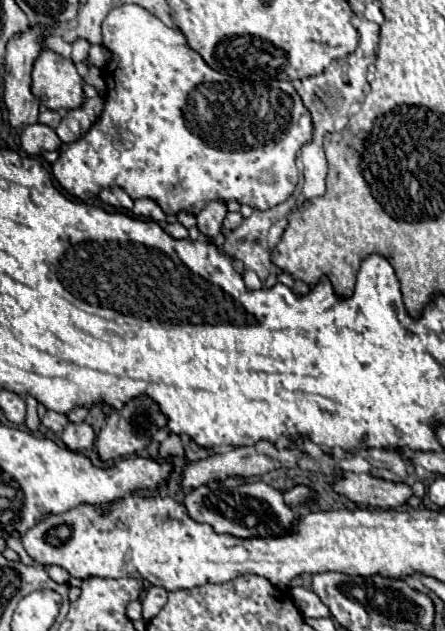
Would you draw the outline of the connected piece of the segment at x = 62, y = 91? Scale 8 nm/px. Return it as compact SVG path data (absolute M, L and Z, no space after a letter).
M43 50L35 60L31 76L31 90L43 106L51 110L73 110L83 106L83 78L77 74L73 60Z

